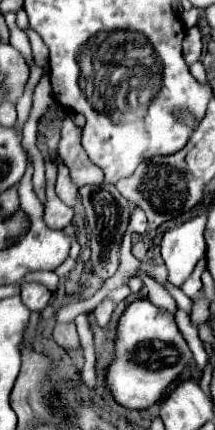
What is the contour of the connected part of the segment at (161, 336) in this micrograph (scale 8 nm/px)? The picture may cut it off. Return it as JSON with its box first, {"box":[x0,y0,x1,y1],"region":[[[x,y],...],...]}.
{"box":[107,300,193,410],"region":[[[135,300],[125,308],[117,324],[115,360],[109,366],[107,388],[121,406],[137,410],[149,408],[163,398],[165,390],[181,376],[189,362],[193,362],[193,354],[179,332],[173,314],[157,308],[149,300]]]}

